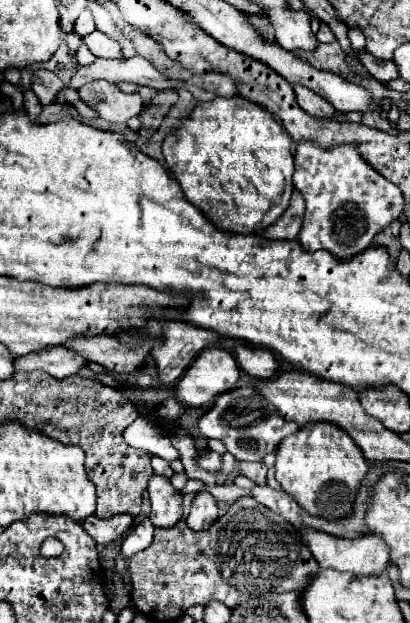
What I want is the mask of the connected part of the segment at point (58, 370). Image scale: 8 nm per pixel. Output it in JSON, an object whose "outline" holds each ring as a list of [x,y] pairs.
{"outline":[[[50,348],[48,352],[40,352],[40,356],[16,358],[16,370],[44,370],[58,380],[78,374],[84,366],[88,366],[88,360],[68,348]]]}

